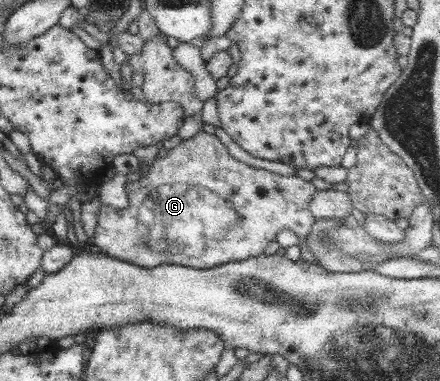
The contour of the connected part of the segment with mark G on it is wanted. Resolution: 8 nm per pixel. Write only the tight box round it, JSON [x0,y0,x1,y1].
[87,130,317,269]

